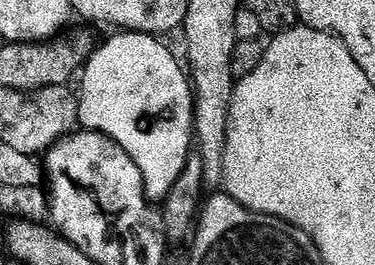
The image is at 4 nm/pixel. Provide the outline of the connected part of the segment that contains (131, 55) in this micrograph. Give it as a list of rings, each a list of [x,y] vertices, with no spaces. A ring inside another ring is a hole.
[[[118,31],[106,44],[99,45],[89,60],[87,56],[79,76],[84,127],[109,136],[141,165],[145,174],[157,172],[168,160],[175,159],[177,147],[187,140],[182,130],[175,130],[181,114],[177,114],[177,118],[161,116],[161,110],[185,110],[191,105],[191,84],[181,84],[185,76],[179,76],[179,70],[167,60],[161,43],[160,39],[151,42],[151,34],[147,32]],[[169,120],[173,120],[173,124],[165,130]]]

